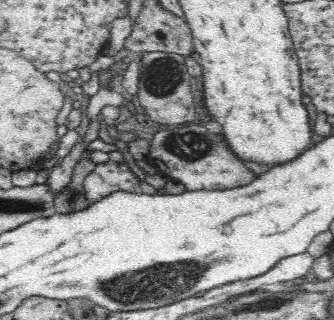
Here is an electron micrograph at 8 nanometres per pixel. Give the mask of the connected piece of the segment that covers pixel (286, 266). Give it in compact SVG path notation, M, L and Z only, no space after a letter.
M308 251L284 257L279 260L267 273L259 275L261 285L271 285L272 283L285 283L300 279L310 273L314 257Z

